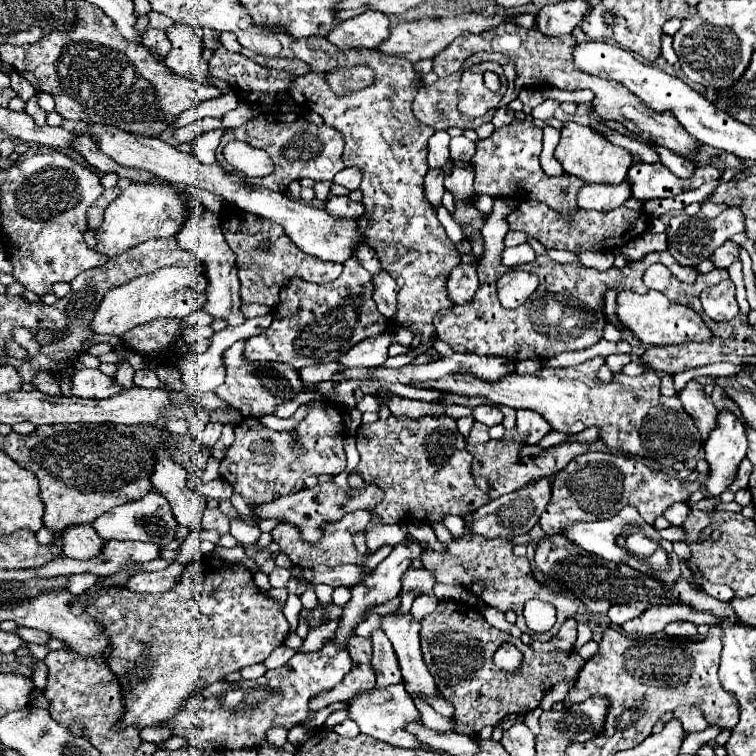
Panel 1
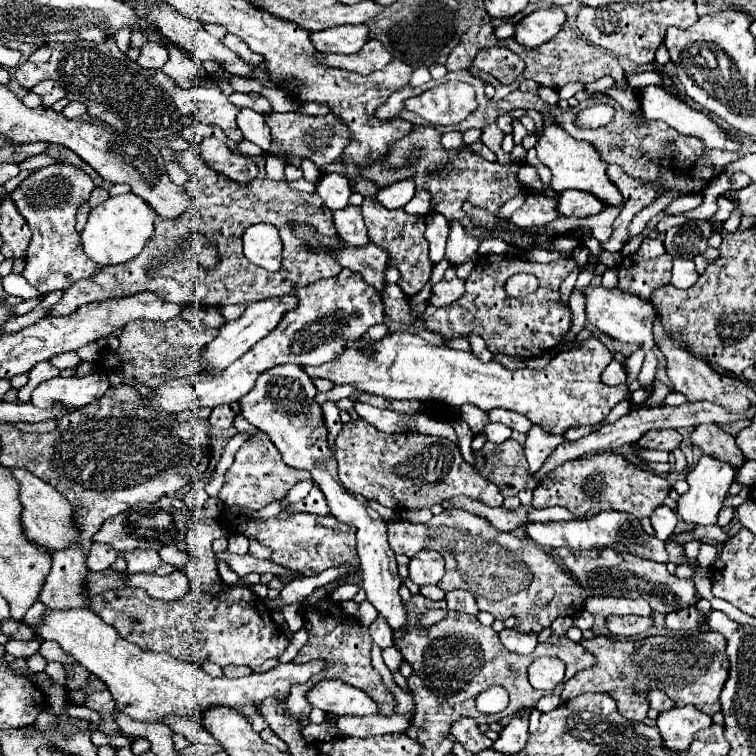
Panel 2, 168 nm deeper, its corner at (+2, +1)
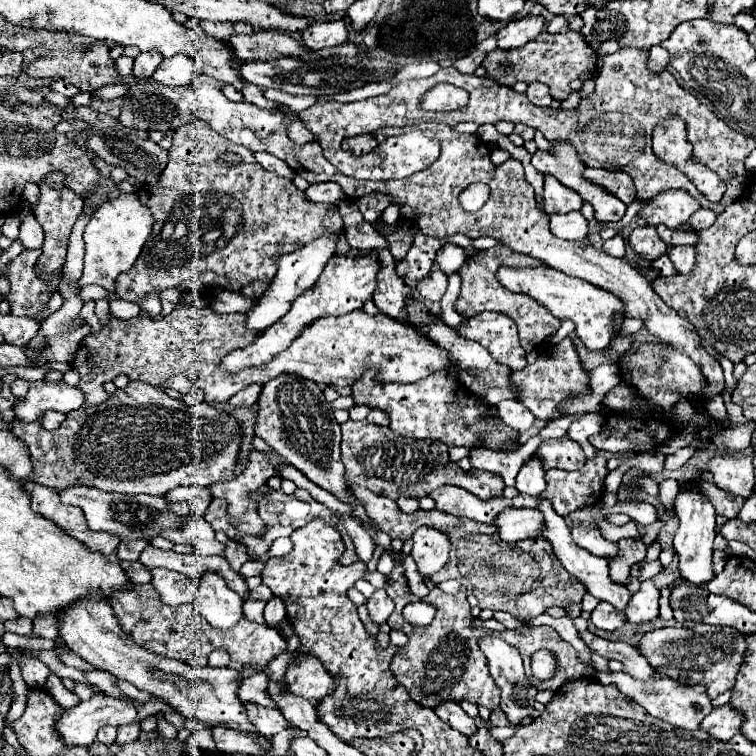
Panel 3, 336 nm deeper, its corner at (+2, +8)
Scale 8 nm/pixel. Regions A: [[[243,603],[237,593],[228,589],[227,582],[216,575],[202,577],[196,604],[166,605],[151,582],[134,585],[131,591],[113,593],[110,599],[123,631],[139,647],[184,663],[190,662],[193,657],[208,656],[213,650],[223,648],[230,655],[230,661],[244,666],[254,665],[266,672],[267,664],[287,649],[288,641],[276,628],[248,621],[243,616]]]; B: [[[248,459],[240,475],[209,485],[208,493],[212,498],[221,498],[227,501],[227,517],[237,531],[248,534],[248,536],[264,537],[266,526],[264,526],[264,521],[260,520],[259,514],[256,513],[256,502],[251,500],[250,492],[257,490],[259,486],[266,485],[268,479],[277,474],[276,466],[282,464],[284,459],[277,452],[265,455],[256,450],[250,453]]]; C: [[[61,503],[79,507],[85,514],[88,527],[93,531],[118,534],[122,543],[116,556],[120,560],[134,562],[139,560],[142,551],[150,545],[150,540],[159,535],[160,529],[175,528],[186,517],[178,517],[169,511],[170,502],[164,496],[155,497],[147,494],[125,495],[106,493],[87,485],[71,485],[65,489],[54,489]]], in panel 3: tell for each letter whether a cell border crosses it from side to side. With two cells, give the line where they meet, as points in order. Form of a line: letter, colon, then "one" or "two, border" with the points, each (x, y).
A: two, border (196, 604), (195, 606), (203, 618), (212, 627), (218, 629), (233, 627), (242, 615)
B: one
C: two, border (149, 540), (143, 538), (122, 541)

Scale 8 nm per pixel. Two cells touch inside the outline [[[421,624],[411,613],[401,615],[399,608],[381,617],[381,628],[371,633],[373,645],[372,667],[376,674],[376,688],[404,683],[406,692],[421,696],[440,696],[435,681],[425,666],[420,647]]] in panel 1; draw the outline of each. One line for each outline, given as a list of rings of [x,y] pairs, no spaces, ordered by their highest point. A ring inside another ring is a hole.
[[[399,608],[395,609],[392,613],[387,613],[381,617],[381,628],[388,637],[397,657],[397,662],[403,676],[404,687],[406,692],[421,696],[432,695],[440,696],[440,693],[435,685],[435,681],[425,666],[420,647],[420,629],[421,624],[416,620],[411,613],[401,615]]]
[[[382,629],[373,631],[370,639],[373,645],[372,667],[376,674],[376,688],[402,684],[403,676],[391,641]]]

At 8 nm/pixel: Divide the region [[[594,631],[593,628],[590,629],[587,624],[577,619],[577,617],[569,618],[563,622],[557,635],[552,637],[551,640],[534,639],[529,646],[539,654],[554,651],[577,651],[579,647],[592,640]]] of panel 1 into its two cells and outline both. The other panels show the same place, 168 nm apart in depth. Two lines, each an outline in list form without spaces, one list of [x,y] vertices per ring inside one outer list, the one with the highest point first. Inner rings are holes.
[[[577,617],[569,618],[561,628],[555,637],[551,640],[533,640],[529,645],[533,651],[539,652],[539,654],[544,652],[554,652],[563,651],[571,652],[574,651],[575,641],[577,641],[577,626],[579,619]]]
[[[579,620],[577,626],[577,641],[575,641],[575,645],[573,647],[574,651],[577,651],[579,647],[582,647],[585,643],[591,641],[594,631],[595,630],[593,628],[590,629],[587,624],[583,623],[582,620]]]

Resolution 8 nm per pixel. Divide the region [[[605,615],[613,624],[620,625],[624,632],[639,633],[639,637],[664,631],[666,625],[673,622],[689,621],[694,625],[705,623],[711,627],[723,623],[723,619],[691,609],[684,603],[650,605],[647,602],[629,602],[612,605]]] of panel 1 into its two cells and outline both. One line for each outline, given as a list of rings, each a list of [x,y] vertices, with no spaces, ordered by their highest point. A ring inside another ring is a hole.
[[[629,602],[624,604],[612,605],[605,614],[609,620],[615,625],[623,625],[626,621],[636,619],[645,613],[646,609],[651,607],[647,602]]]
[[[684,603],[672,605],[652,605],[640,617],[626,621],[620,627],[627,633],[639,633],[639,637],[648,637],[665,630],[666,625],[673,622],[689,621],[694,625],[705,623],[711,627],[719,626],[723,619],[708,612],[699,612]]]

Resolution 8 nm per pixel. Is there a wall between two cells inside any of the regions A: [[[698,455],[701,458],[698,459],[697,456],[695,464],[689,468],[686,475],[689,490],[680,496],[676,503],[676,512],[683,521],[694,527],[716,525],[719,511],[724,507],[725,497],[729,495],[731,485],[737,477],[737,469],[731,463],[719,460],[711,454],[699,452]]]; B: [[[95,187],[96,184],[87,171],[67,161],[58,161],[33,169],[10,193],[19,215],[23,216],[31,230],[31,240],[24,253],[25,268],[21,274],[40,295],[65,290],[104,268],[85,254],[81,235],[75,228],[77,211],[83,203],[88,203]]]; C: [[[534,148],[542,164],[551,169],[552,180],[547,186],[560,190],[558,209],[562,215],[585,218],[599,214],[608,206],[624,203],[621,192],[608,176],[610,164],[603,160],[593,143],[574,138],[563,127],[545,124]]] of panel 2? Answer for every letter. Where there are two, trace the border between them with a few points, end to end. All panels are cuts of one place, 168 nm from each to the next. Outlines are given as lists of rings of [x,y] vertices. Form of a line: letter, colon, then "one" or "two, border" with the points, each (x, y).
A: one
B: one
C: two, border (560, 190), (575, 188), (588, 191), (596, 195), (607, 206)

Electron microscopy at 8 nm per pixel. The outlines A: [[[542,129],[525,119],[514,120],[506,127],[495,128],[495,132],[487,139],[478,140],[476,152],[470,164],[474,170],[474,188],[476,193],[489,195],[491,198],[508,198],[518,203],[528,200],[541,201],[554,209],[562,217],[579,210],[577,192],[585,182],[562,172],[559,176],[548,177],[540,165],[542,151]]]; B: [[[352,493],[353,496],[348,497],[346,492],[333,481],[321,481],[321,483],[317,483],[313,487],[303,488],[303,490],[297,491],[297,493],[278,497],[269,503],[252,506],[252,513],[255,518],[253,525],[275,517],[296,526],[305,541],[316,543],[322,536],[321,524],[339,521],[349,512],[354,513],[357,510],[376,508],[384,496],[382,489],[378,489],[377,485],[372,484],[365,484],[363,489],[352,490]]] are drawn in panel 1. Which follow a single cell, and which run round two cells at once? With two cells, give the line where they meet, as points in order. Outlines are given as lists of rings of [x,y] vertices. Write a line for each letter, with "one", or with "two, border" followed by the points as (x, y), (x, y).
A: one
B: one

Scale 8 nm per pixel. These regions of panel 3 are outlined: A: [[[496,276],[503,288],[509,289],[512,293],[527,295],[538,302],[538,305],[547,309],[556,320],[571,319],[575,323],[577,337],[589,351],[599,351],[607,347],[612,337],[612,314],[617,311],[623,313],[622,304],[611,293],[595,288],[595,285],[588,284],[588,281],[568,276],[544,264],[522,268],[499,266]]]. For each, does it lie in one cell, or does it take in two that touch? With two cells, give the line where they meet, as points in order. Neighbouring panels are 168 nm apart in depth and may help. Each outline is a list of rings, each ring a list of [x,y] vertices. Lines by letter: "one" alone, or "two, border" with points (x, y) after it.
A: one

